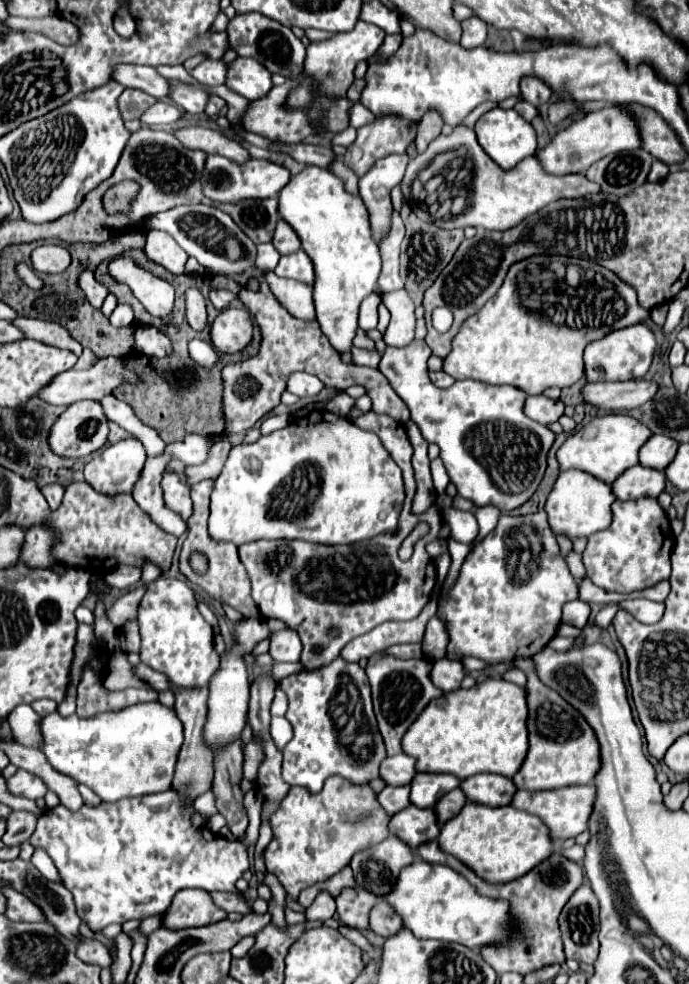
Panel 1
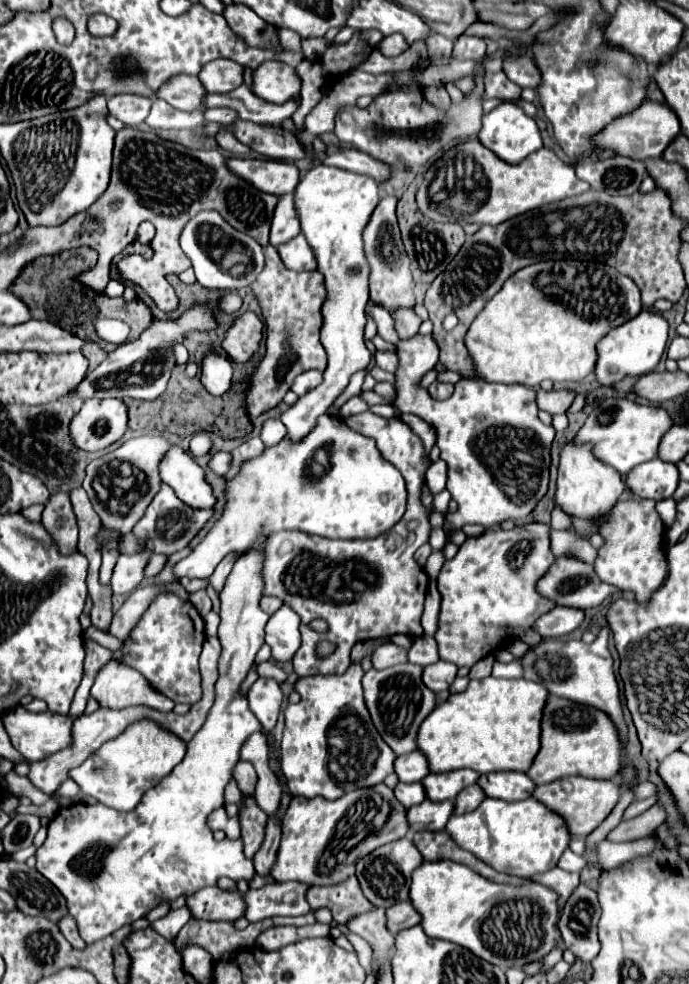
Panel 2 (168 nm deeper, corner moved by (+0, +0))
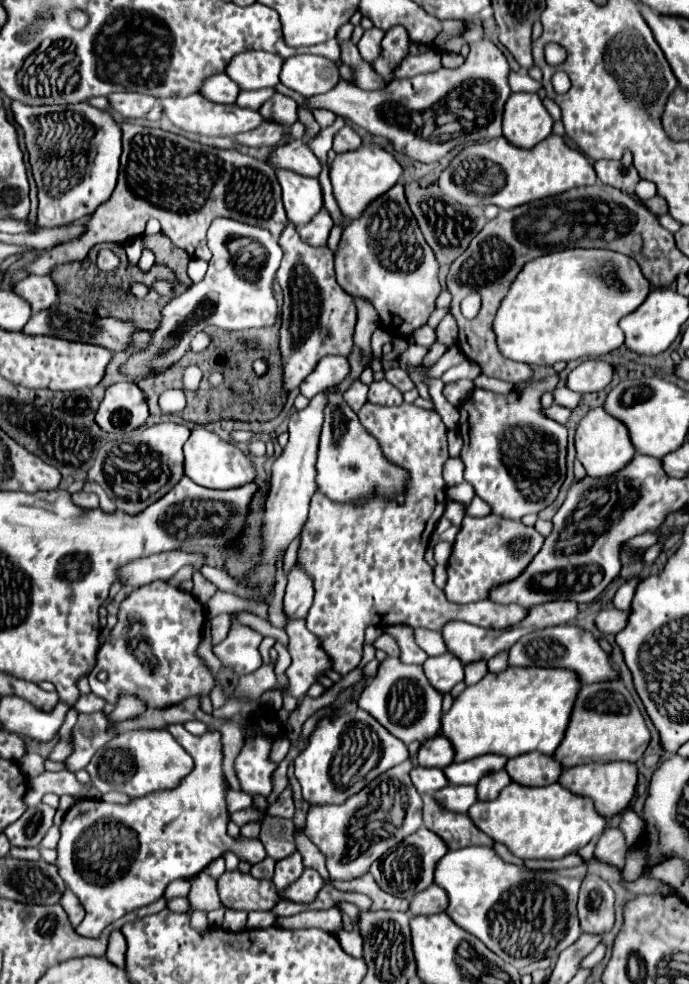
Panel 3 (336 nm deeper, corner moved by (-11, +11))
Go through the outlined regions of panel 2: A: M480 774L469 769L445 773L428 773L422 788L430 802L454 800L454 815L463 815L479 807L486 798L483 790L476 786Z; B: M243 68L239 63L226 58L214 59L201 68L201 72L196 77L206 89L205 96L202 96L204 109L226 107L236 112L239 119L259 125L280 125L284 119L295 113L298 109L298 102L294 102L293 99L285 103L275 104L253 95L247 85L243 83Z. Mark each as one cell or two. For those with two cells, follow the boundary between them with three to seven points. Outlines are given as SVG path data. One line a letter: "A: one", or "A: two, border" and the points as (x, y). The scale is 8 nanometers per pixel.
A: two, border (475, 784), (465, 786), (454, 797), (454, 800)
B: two, border (243, 84), (241, 83), (226, 92), (206, 92)

